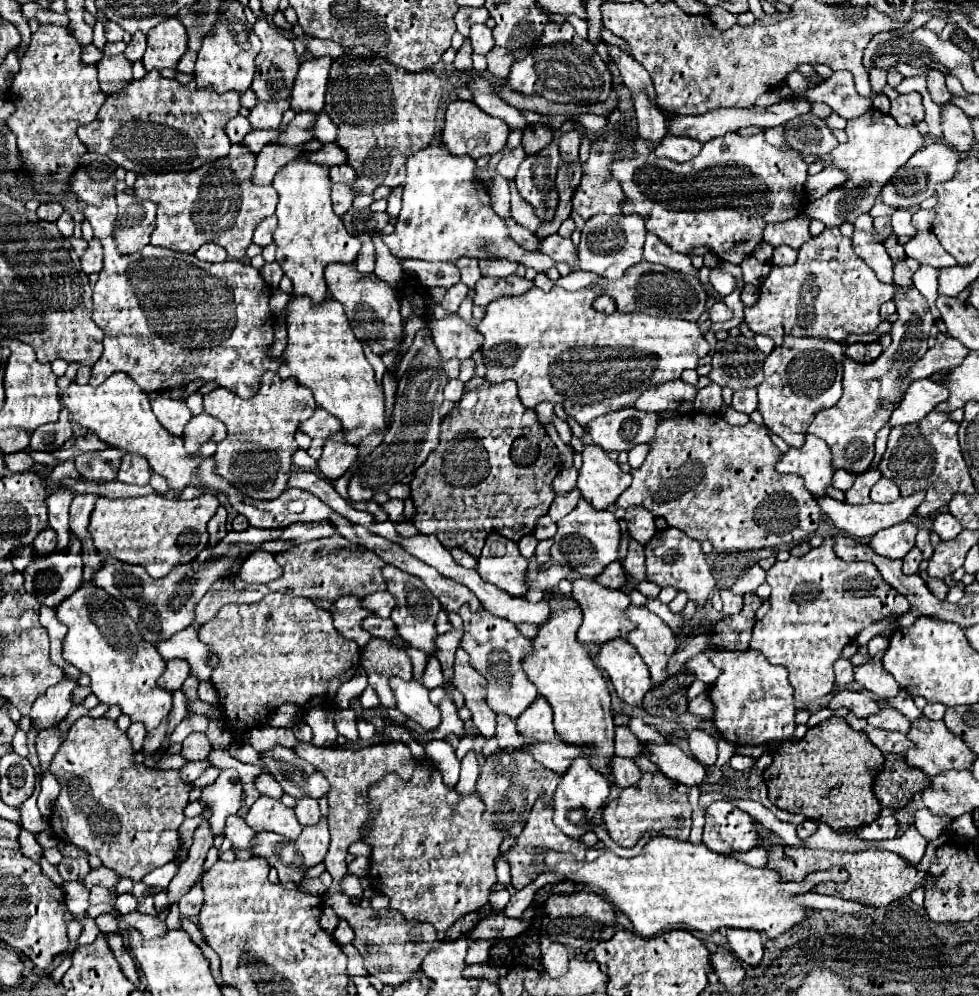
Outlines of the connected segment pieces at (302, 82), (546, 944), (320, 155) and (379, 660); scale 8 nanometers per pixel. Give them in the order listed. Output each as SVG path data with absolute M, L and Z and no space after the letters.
M320 56L300 64L292 98L290 98L292 110L318 114L324 108L324 94L326 94L330 64L332 64L332 58L328 56Z
M542 938L540 948L542 948L542 964L546 968L546 974L550 978L564 976L568 972L568 960L570 960L566 946L550 942L548 938Z
M324 144L318 152L310 152L308 160L314 164L322 164L322 166L338 166L338 164L346 162L344 154L346 152L342 148L338 148L336 144Z
M372 638L360 652L360 662L368 674L368 682L376 688L380 704L396 708L396 698L388 686L388 678L398 676L402 680L412 680L412 662L406 650L388 640Z

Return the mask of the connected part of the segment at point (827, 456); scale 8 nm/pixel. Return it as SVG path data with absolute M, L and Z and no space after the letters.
M806 434L806 444L802 448L790 448L782 454L776 470L782 474L802 476L806 490L816 498L826 496L826 488L832 486L832 476L836 472L828 444L812 434Z

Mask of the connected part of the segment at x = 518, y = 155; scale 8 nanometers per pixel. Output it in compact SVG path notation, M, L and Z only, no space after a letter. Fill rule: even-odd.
M518 146L518 150L514 150L514 152L506 152L504 156L502 156L502 160L498 162L498 174L502 176L502 178L506 178L506 180L514 180L516 178L516 170L518 170L518 166L520 166L520 162L526 158L526 152L522 150L522 146Z

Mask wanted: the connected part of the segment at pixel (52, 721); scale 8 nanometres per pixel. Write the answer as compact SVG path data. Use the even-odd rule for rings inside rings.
M64 678L56 686L50 686L34 704L30 710L32 726L36 730L46 730L62 722L62 718L72 708L72 690L78 686L76 680Z

